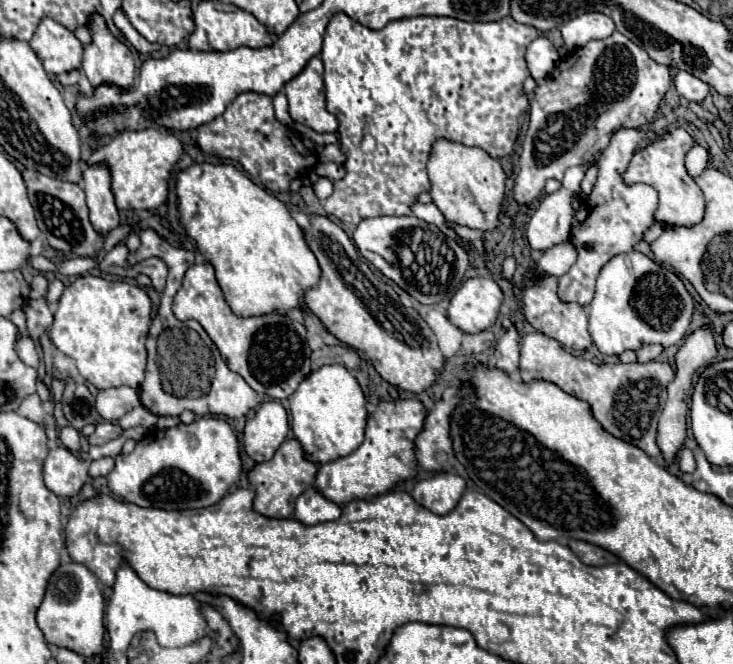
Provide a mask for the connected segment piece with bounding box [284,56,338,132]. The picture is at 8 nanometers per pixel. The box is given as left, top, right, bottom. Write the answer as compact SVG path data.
M314 56L304 70L284 84L288 112L294 122L310 126L316 132L336 132L338 118L326 112L322 60Z

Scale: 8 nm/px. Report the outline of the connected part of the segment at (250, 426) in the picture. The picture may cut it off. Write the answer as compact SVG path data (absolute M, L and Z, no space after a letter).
M276 400L264 402L244 426L244 452L254 462L266 462L286 440L288 414Z

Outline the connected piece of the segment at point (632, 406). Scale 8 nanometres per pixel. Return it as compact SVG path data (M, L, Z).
M530 332L520 338L520 376L524 384L532 380L546 380L562 388L566 394L588 402L592 416L608 434L644 450L650 458L660 456L656 446L656 424L666 402L666 386L674 380L674 370L668 362L596 364L592 360L572 356L554 338Z

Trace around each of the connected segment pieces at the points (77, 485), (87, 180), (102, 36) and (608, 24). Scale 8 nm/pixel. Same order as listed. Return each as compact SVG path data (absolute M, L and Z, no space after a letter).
M68 448L50 450L44 462L44 482L60 498L76 496L90 480L88 462L74 456Z
M84 164L84 192L94 228L102 234L114 230L120 224L120 216L110 186L110 168L106 164Z
M100 14L92 18L90 32L92 32L92 44L84 48L82 72L86 74L92 88L110 84L122 90L130 90L136 78L130 48L108 30Z
M586 12L582 16L576 16L574 20L568 20L562 28L562 38L568 50L574 50L576 46L584 46L590 40L608 38L616 28L612 18L608 18L602 12Z

